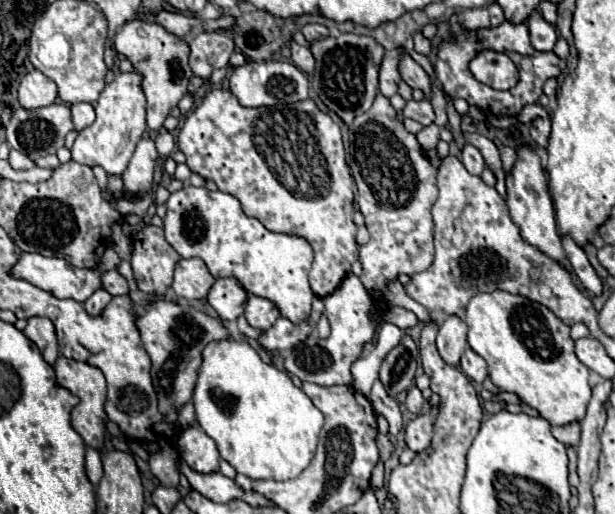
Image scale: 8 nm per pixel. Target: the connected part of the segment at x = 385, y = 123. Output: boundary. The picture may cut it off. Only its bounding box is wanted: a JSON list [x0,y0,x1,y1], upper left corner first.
[348,94,438,300]

